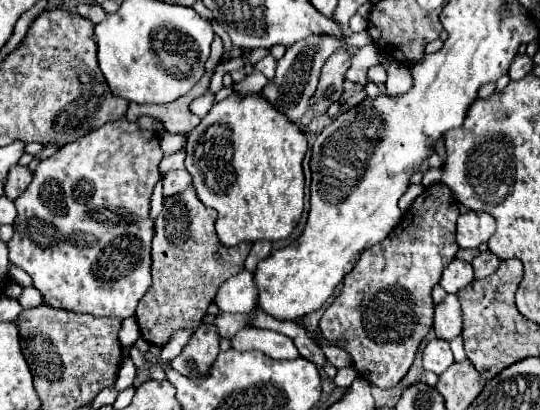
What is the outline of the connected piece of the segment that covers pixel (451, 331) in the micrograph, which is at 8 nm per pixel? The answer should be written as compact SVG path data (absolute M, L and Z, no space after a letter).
M447 294L447 298L435 306L435 318L433 318L435 336L449 342L461 334L461 328L463 328L463 320L461 320L461 308L457 296Z

